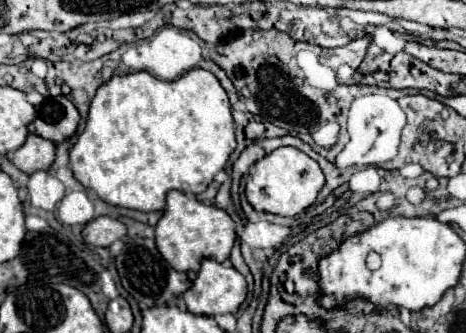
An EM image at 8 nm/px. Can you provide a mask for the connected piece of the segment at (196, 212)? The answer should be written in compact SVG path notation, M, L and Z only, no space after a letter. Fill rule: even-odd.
M171 190L167 192L167 206L163 210L163 216L155 226L155 242L161 256L175 270L197 272L203 258L213 258L217 262L229 258L229 252L235 242L235 224L225 210L211 204L207 206L179 190Z

